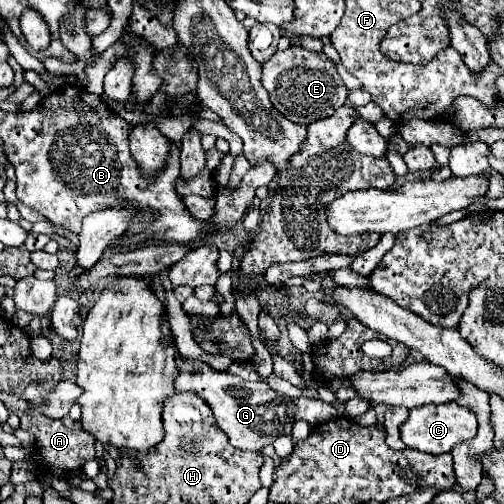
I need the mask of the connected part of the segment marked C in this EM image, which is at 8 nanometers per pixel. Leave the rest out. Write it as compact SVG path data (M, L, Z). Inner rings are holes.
M455 401L441 405L421 405L411 409L409 419L401 425L401 439L409 449L417 449L431 455L441 455L451 451L457 443L469 441L477 433L477 417L471 409L457 405Z

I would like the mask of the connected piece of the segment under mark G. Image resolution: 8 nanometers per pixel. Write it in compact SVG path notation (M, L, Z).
M179 357L179 369L181 375L175 381L175 391L197 391L211 407L217 425L229 435L229 443L243 451L261 451L265 445L271 445L277 437L289 435L295 421L305 419L313 427L335 417L335 407L331 403L299 397L291 399L277 391L273 391L267 383L251 383L243 381L237 375L221 375L219 371L213 371L207 363L199 359L185 359Z

